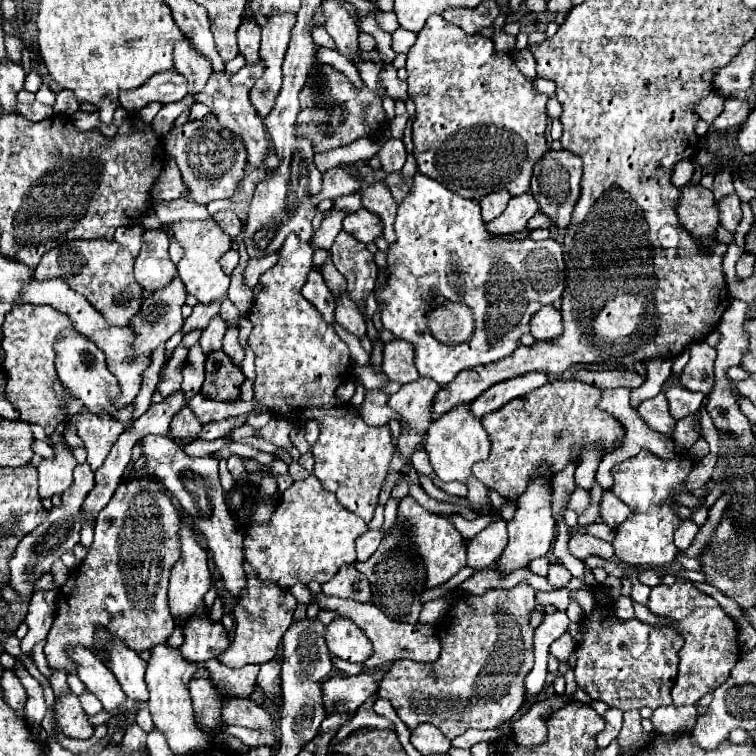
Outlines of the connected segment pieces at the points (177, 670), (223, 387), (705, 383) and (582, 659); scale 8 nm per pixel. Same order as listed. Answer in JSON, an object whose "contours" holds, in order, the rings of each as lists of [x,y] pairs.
{"contours":[[[[158,644],[150,650],[150,660],[146,668],[146,684],[148,684],[148,704],[150,704],[150,714],[154,720],[154,726],[164,732],[168,746],[174,754],[192,754],[196,748],[202,748],[208,742],[208,736],[196,726],[194,710],[192,710],[192,700],[188,692],[188,682],[192,676],[204,668],[202,662],[194,664],[184,660],[180,650],[170,648],[168,644]]],[[[212,352],[206,358],[206,380],[200,394],[220,402],[236,402],[240,384],[246,380],[242,368],[234,366],[232,360],[222,352]]],[[[696,342],[690,345],[690,360],[680,376],[680,382],[694,392],[708,394],[714,384],[714,360],[716,348],[706,342]]],[[[586,618],[582,622],[582,632],[584,632],[584,642],[578,644],[578,648],[576,648],[578,660],[574,666],[574,674],[576,674],[578,686],[582,686],[590,694],[592,700],[602,700],[610,708],[618,708],[622,712],[634,710],[634,708],[640,710],[644,706],[654,710],[654,708],[672,704],[670,690],[676,682],[678,652],[684,642],[684,640],[680,640],[680,636],[676,636],[676,632],[672,632],[672,628],[656,628],[656,626],[640,622],[638,618],[626,620],[626,622],[616,622],[612,626],[602,628],[602,620],[590,622]]]]}

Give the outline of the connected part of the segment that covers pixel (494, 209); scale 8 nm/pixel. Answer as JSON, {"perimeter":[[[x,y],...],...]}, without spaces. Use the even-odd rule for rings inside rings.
{"perimeter":[[[504,190],[492,192],[492,194],[484,196],[484,198],[480,200],[482,218],[484,218],[486,222],[492,222],[494,218],[498,218],[498,216],[504,212],[504,208],[508,206],[508,200],[510,200],[510,198],[512,198],[512,194],[510,194],[510,192],[504,192]]]}

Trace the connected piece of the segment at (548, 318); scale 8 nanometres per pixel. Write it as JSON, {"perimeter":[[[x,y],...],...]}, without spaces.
{"perimeter":[[[562,300],[555,301],[554,306],[544,306],[540,308],[540,312],[536,312],[536,316],[532,316],[532,324],[530,324],[530,334],[536,340],[552,340],[558,336],[560,326],[562,326],[562,316],[560,309]]]}

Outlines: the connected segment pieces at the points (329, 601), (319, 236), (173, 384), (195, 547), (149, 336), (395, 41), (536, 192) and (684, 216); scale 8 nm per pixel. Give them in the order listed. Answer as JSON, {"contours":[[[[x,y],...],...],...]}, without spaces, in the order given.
{"contours":[[[[294,584],[290,588],[290,592],[300,604],[308,606],[312,600],[316,600],[322,610],[336,610],[340,616],[352,620],[360,628],[366,634],[366,638],[374,644],[372,658],[368,658],[364,662],[366,668],[382,668],[382,666],[392,664],[394,660],[402,660],[402,658],[426,664],[426,662],[434,662],[440,656],[440,638],[438,638],[438,632],[436,632],[436,628],[432,624],[422,624],[422,622],[402,624],[402,622],[394,622],[394,620],[388,620],[388,616],[384,616],[384,612],[380,612],[380,608],[376,608],[370,602],[360,604],[356,600],[330,598],[330,596],[324,596],[322,592],[320,594],[312,594],[308,590],[308,586],[304,586],[304,584]]],[[[330,210],[330,212],[324,216],[320,228],[316,230],[314,240],[312,240],[312,246],[314,246],[314,248],[324,248],[324,250],[328,250],[328,248],[332,246],[334,238],[336,238],[336,234],[342,230],[342,220],[344,220],[344,216],[346,216],[346,212],[342,212],[342,210]]],[[[180,342],[178,348],[174,350],[174,356],[172,356],[172,358],[168,360],[168,364],[164,366],[164,370],[162,370],[162,376],[164,376],[164,378],[162,378],[160,384],[158,384],[160,394],[162,394],[164,398],[166,398],[166,396],[172,396],[172,394],[176,394],[176,392],[180,390],[180,384],[182,384],[180,368],[182,368],[186,356],[188,356],[188,348]]],[[[180,524],[180,560],[174,564],[170,572],[170,588],[168,588],[168,604],[174,616],[180,616],[182,622],[192,616],[192,612],[204,610],[204,594],[210,588],[210,570],[208,570],[208,552],[198,544],[196,532],[188,524]]],[[[178,274],[174,280],[156,290],[152,296],[148,296],[136,314],[132,318],[130,326],[136,328],[136,354],[150,354],[156,350],[158,344],[166,342],[172,334],[176,334],[182,328],[182,306],[186,304],[186,288]]],[[[394,30],[392,32],[392,48],[396,50],[396,54],[408,54],[408,50],[414,46],[416,42],[416,34],[408,32],[408,30]]],[[[548,150],[534,166],[530,192],[536,198],[540,212],[546,214],[554,226],[558,228],[568,226],[576,200],[580,198],[580,180],[582,180],[582,160],[568,150]]],[[[686,184],[680,188],[678,204],[680,224],[686,224],[688,232],[696,238],[714,238],[716,228],[720,226],[718,214],[714,208],[714,194],[702,184]]]]}

